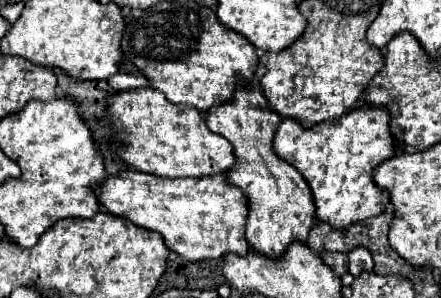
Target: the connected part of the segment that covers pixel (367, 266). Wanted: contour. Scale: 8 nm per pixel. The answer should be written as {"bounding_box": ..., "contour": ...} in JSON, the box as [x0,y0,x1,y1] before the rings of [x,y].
{"bounding_box":[349,246,373,276],"contour":[[[357,246],[349,252],[349,272],[353,276],[359,276],[361,272],[371,272],[373,270],[373,258],[371,252],[363,246]]]}

